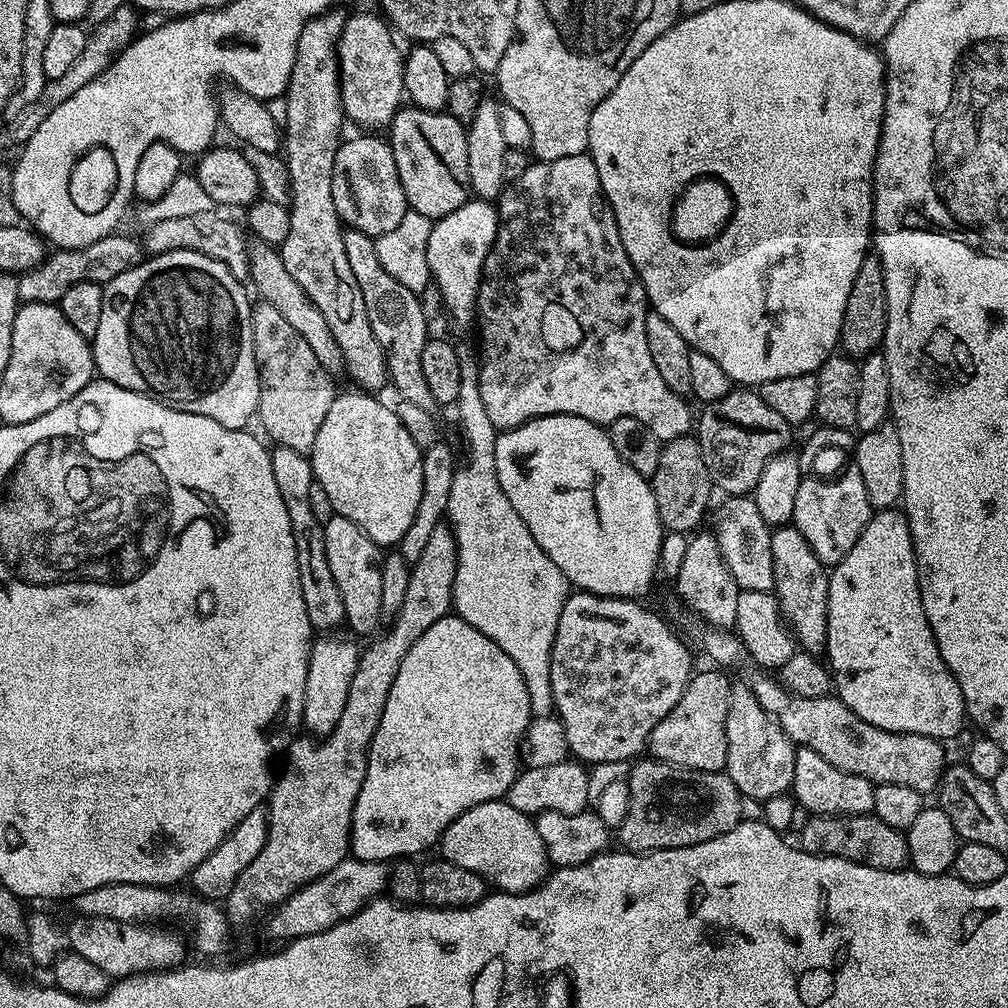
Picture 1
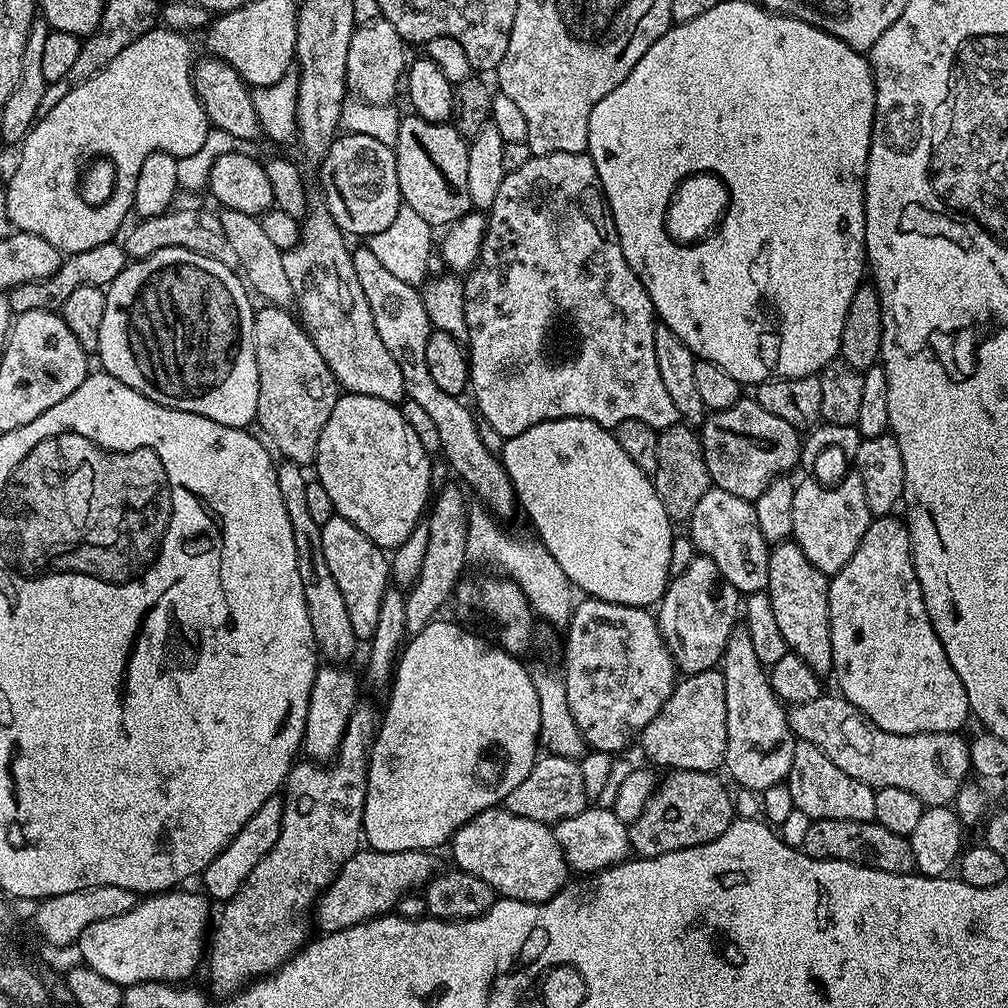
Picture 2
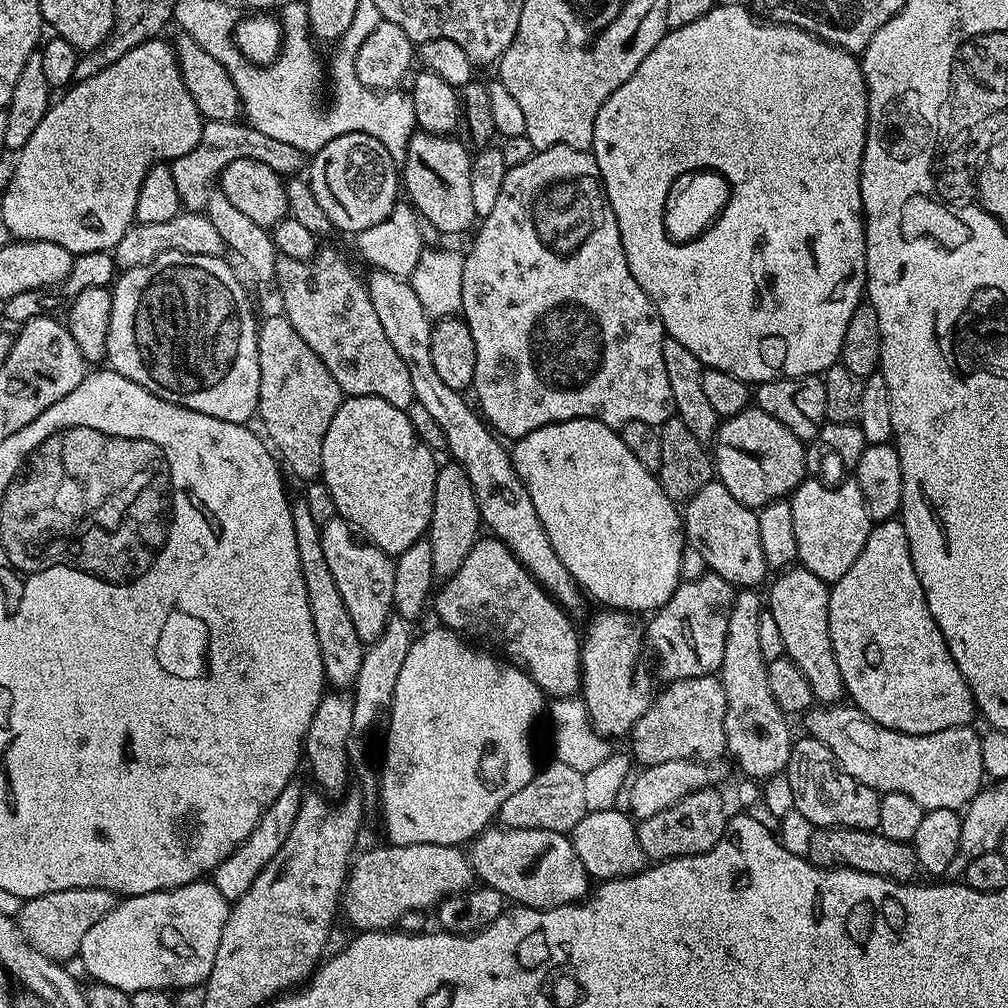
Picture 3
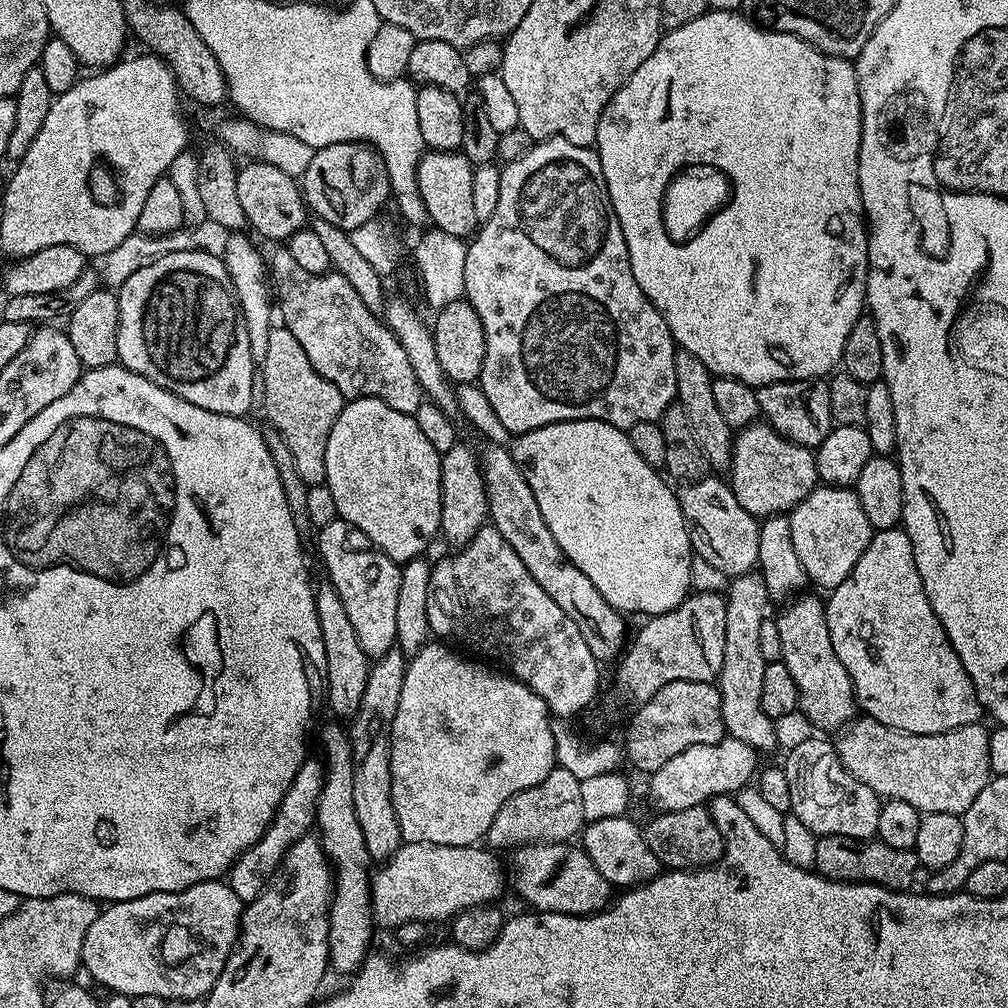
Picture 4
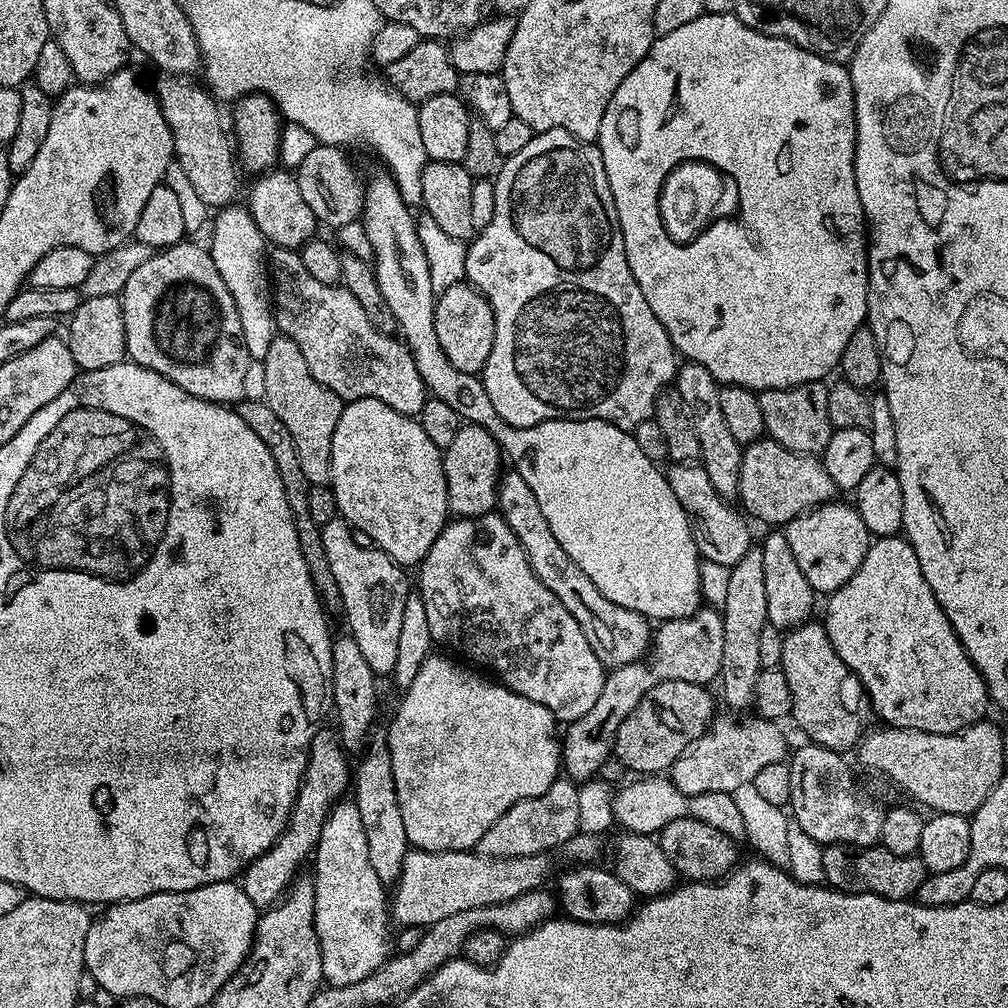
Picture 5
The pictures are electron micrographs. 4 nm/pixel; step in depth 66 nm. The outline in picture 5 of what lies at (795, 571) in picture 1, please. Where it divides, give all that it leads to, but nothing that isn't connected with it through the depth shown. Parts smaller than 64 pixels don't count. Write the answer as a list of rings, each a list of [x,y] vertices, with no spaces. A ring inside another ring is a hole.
[[[805,622],[784,636],[778,667],[786,674],[786,682],[790,686],[791,719],[796,720],[811,743],[844,754],[847,748],[857,747],[860,737],[873,723],[872,703],[858,677],[849,670],[846,662],[842,662],[842,658],[838,658],[823,623],[812,623]]]

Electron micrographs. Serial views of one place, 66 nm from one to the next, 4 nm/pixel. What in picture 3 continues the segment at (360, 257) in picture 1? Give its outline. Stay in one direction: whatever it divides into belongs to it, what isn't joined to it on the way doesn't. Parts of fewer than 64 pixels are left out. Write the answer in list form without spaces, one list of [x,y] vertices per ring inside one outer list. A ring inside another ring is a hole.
[[[372,270],[369,273],[366,276],[366,287],[370,302],[374,302],[374,314],[378,314],[378,322],[382,322],[382,330],[386,330],[390,346],[394,346],[398,358],[406,362],[406,370],[410,370],[415,401],[421,403],[441,426],[446,436],[447,455],[452,455],[449,457],[455,463],[463,464],[468,481],[472,483],[483,527],[487,531],[489,528],[492,531],[489,533],[494,534],[495,539],[501,540],[517,556],[520,563],[565,612],[576,614],[586,601],[585,593],[572,579],[570,570],[562,566],[562,558],[558,558],[554,546],[550,546],[550,538],[538,518],[538,510],[534,510],[534,502],[530,502],[530,494],[514,470],[509,449],[499,444],[501,441],[481,419],[477,409],[471,403],[468,405],[461,393],[446,386],[446,382],[438,378],[438,370],[434,370],[434,358],[430,358],[433,321],[423,312],[418,295],[407,279],[389,272]]]

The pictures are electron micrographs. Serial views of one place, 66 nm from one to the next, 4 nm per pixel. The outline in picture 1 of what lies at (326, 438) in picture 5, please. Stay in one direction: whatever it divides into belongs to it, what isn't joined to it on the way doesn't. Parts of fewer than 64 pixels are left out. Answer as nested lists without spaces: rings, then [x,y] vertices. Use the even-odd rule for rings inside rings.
[[[263,302],[252,305],[250,330],[256,355],[256,369],[260,375],[260,407],[258,424],[264,427],[263,435],[273,445],[311,453],[314,438],[318,438],[318,429],[326,410],[338,395],[338,388],[332,385],[333,373],[326,371],[322,362],[314,358],[314,350],[306,346],[306,338],[290,326],[275,306]]]

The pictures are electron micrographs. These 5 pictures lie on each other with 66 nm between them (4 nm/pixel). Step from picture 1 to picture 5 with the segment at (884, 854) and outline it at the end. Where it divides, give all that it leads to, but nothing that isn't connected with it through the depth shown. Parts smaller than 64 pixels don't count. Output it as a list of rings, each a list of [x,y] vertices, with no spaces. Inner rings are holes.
[[[825,844],[823,851],[824,879],[827,887],[837,892],[869,892],[882,900],[906,900],[915,897],[918,886],[930,874],[919,855],[890,854],[890,850],[879,846],[853,848],[850,844]]]

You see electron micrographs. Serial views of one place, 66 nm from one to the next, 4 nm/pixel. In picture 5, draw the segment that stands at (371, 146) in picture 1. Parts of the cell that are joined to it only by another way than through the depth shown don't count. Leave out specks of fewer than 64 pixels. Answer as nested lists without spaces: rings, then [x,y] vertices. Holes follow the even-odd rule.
[[[317,143],[316,148],[306,155],[294,172],[298,190],[302,190],[302,198],[306,198],[310,210],[314,210],[317,221],[321,225],[329,224],[332,230],[360,220],[364,210],[365,181],[360,181],[355,166],[348,161],[344,152],[347,151],[335,144]]]

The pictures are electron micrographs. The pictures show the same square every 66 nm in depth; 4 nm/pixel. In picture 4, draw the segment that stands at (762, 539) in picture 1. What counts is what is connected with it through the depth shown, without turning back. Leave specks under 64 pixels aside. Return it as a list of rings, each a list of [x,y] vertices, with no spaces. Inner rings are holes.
[[[716,474],[703,476],[683,485],[679,489],[680,509],[688,523],[688,537],[695,555],[706,558],[706,562],[718,566],[725,577],[741,576],[753,571],[758,565],[758,534],[760,525],[757,517],[742,510],[742,502],[734,498],[731,483],[720,480]]]

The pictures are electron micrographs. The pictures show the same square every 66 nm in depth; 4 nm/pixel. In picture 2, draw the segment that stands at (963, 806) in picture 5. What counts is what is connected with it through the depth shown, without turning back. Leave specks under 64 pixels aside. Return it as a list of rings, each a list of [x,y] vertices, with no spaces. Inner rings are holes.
[[[822,694],[814,698],[814,702],[793,704],[787,713],[792,735],[797,740],[818,746],[838,770],[846,770],[850,778],[858,778],[858,782],[866,782],[866,786],[874,789],[898,786],[898,790],[910,790],[910,794],[915,794],[929,808],[951,805],[972,772],[970,744],[967,739],[963,740],[963,735],[954,732],[887,732],[839,694]]]

